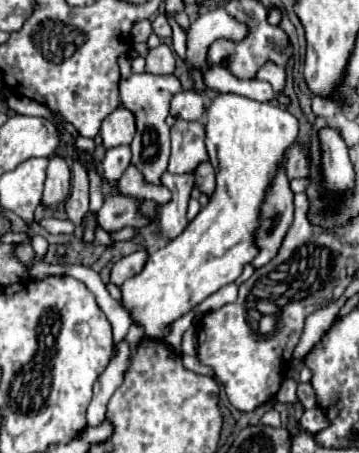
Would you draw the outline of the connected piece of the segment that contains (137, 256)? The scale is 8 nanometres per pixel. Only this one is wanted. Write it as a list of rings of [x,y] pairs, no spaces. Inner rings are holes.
[[[143,249],[135,251],[135,253],[127,255],[127,257],[123,257],[111,269],[111,283],[123,285],[127,279],[139,275],[141,269],[143,269],[143,265],[145,265],[145,261],[147,261],[147,251],[143,251]]]

